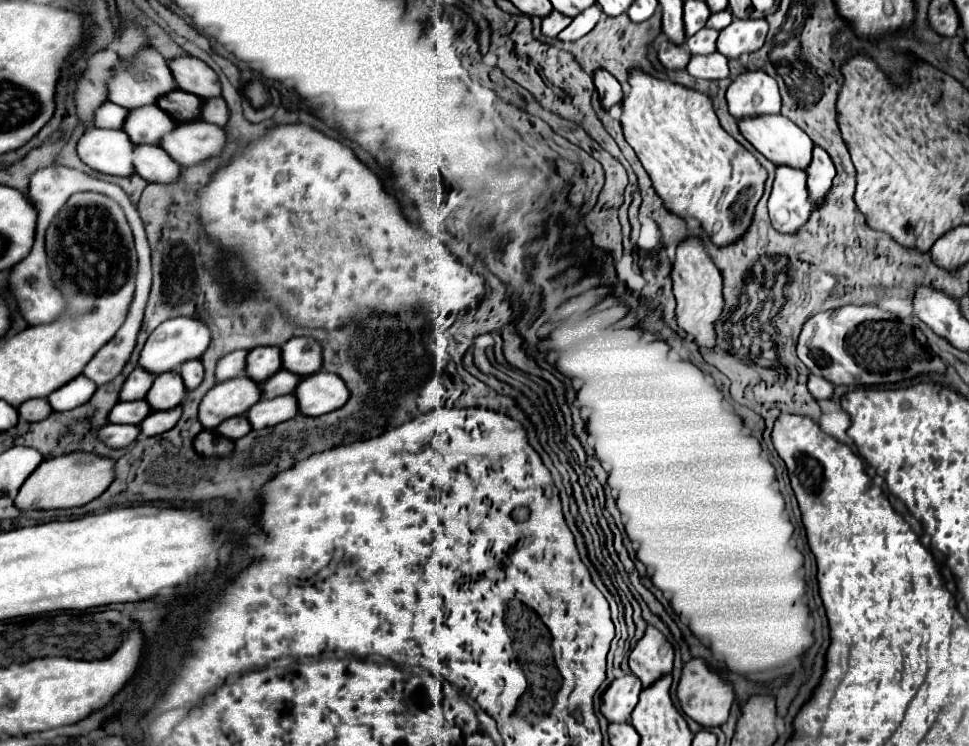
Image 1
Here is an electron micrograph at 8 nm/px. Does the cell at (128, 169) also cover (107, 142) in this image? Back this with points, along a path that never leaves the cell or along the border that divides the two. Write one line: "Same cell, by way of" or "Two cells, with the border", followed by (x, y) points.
Same cell, by way of (114, 156)

